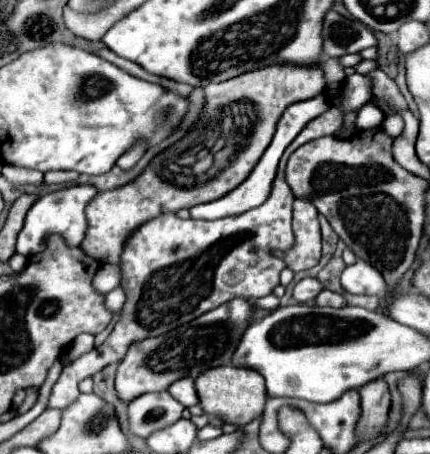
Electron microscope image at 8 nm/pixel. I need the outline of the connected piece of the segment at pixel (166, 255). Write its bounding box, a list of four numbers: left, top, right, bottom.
[47,75,371,409]

